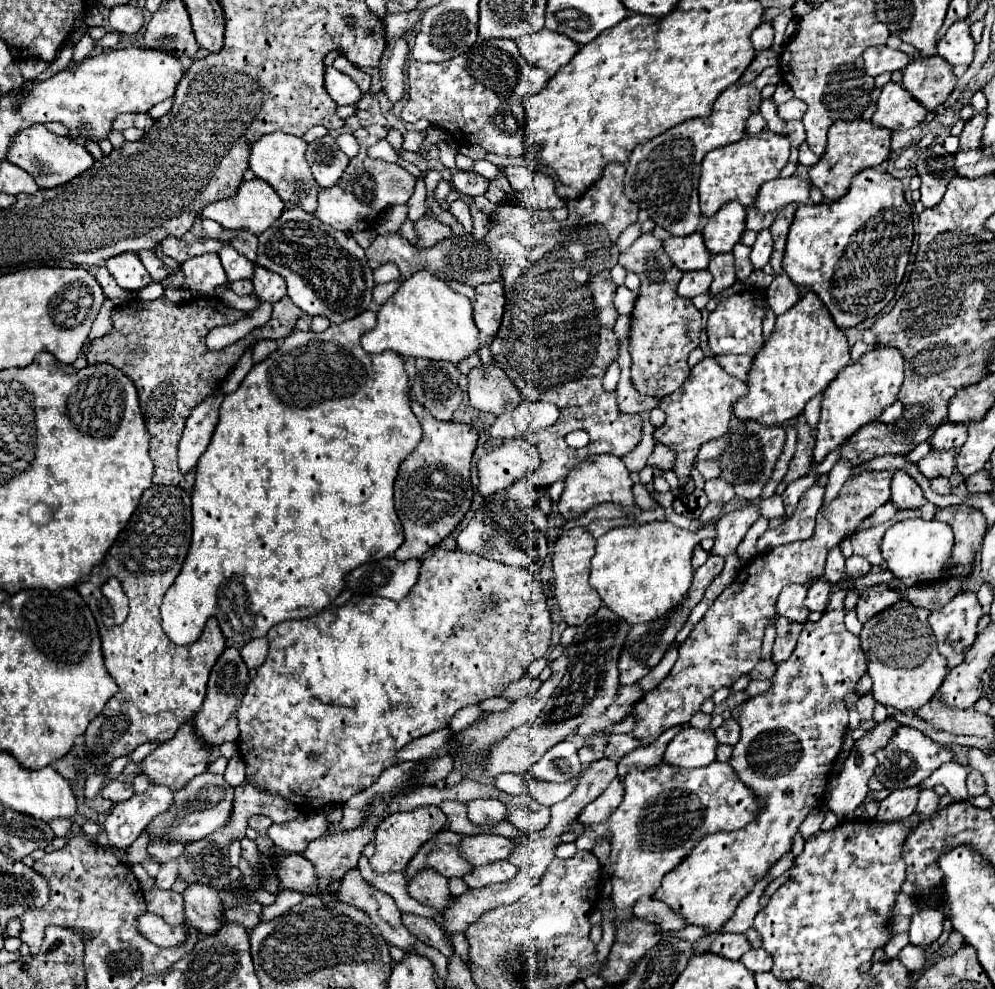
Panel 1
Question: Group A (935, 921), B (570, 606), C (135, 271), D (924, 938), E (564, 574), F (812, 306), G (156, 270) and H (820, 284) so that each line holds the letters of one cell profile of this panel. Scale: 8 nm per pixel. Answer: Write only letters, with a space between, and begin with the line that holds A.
A D
B E
C
F
G
H

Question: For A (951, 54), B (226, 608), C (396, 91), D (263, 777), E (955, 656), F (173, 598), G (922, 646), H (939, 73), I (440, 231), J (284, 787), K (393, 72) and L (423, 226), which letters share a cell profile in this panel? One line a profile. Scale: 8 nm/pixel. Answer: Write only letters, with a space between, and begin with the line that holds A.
A
B F
C K
D J
E
G
H
I L

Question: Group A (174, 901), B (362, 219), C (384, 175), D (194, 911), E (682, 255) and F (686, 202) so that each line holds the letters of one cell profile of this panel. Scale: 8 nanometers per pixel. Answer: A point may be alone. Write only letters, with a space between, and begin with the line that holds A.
A
B C
D
E
F

